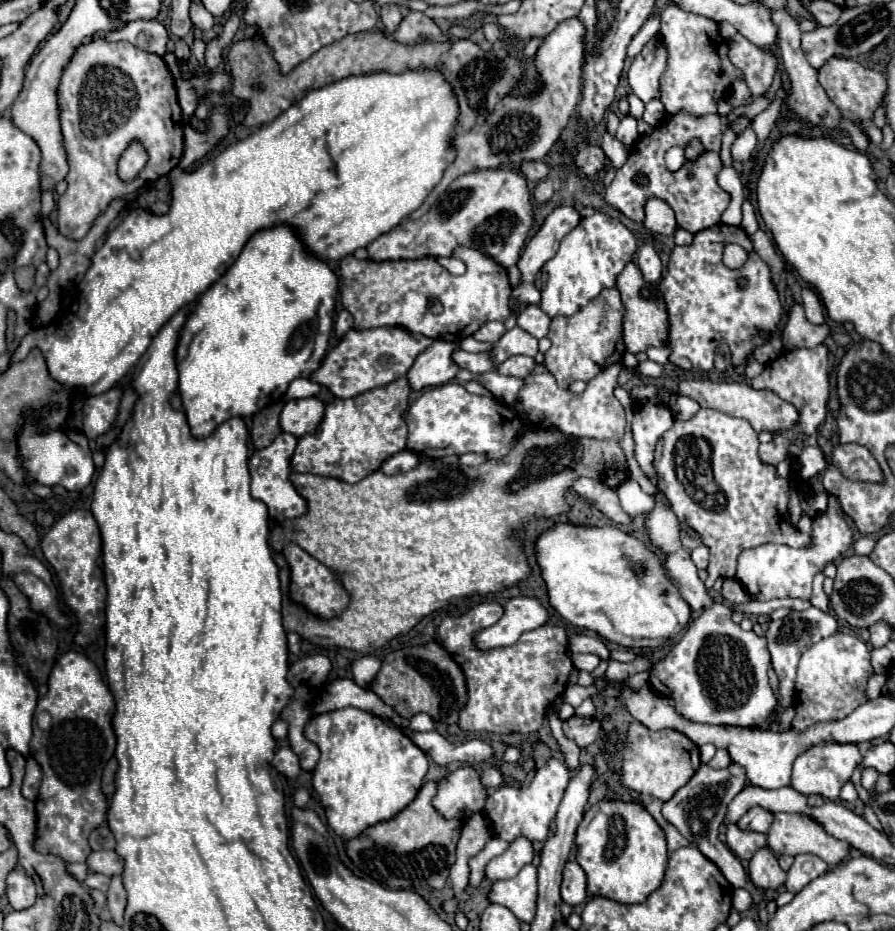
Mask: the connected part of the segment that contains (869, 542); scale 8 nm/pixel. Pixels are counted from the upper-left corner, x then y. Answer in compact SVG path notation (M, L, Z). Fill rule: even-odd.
M861 536L861 538L853 544L853 552L867 556L867 554L873 550L873 546L875 546L875 540L873 540L871 536Z

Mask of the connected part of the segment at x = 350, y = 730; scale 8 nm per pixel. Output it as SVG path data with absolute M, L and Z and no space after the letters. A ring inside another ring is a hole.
M341 708L315 716L307 724L307 738L321 748L321 760L313 770L313 788L317 790L321 804L325 806L329 826L343 840L357 838L365 828L377 822L391 820L395 814L399 814L417 796L427 774L425 752L419 750L419 746L415 746L415 742L407 734L403 734L403 730L397 730L383 718L359 708Z

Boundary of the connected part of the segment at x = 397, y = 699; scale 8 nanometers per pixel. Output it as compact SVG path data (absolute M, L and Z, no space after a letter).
M429 642L425 646L415 648L401 648L397 652L387 654L379 674L371 684L371 690L401 718L407 720L419 712L425 712L435 722L457 724L459 712L467 702L465 676L439 642Z

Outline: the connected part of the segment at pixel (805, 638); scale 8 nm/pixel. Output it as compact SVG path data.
M807 608L803 612L793 612L783 620L771 620L769 622L769 630L767 630L767 642L769 642L769 652L771 652L771 660L773 660L773 668L779 676L779 690L783 696L783 710L789 708L791 704L791 696L795 692L795 672L797 672L797 662L801 658L801 654L815 642L819 642L821 638L827 638L835 634L835 616L821 612L819 608Z

